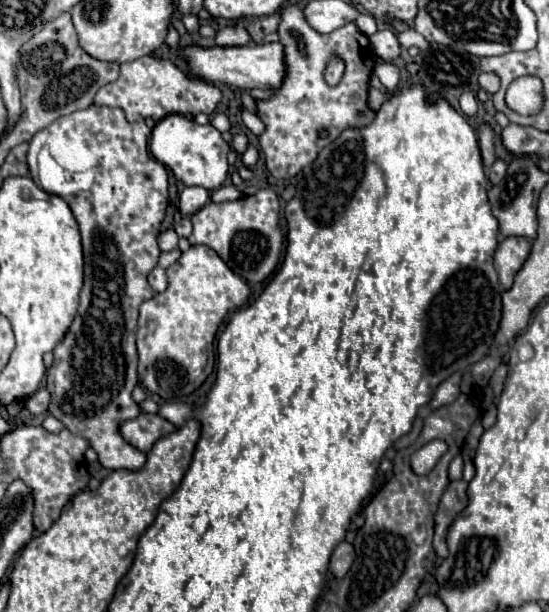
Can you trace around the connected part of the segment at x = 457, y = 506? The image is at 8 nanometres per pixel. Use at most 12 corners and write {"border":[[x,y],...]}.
{"border":[[451,482],[435,514],[433,546],[447,558],[447,534],[465,510],[467,482]]}

